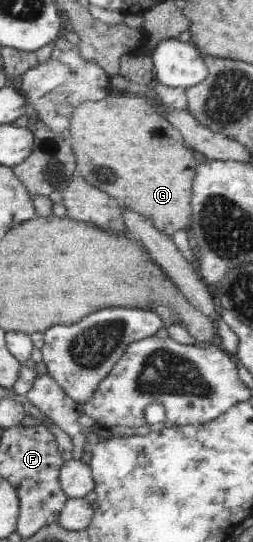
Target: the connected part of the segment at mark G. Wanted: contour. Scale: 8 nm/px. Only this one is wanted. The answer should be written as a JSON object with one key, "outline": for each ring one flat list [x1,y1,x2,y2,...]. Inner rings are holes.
{"outline":[[120,94,110,95,105,100,99,102,89,101,84,104,80,104,78,109,74,112,71,119,71,145,77,156,78,168,80,169,82,176,86,177,88,182,92,185,98,186,98,189,106,190,110,195,110,198,114,200,120,200,124,206,128,206,130,210,134,210,138,214,145,216,148,220,151,220,151,224,155,230,158,230,162,234,172,235,174,232,182,229,186,230,188,222,190,222,190,192,191,181,195,176,196,160,194,160,192,151,183,144,182,136,166,122,165,118,158,118,154,112,146,110,146,104,144,100,140,100,137,95]]}

